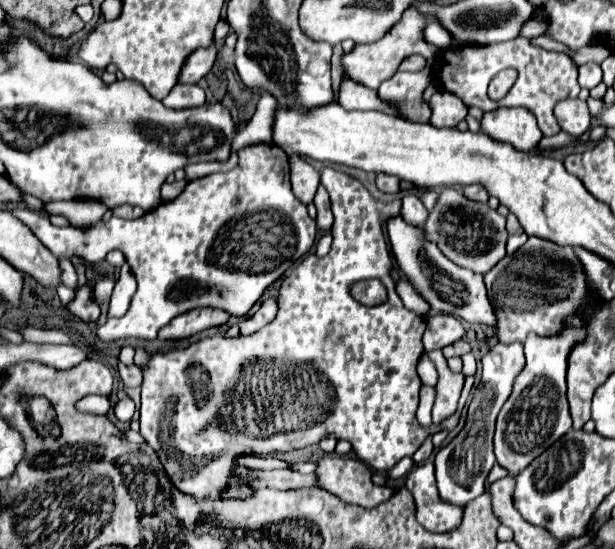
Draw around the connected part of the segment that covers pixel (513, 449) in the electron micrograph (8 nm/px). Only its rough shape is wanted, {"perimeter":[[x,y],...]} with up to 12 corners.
{"perimeter":[[583,314],[529,334],[497,416],[497,464],[517,474],[571,430],[567,358]]}

